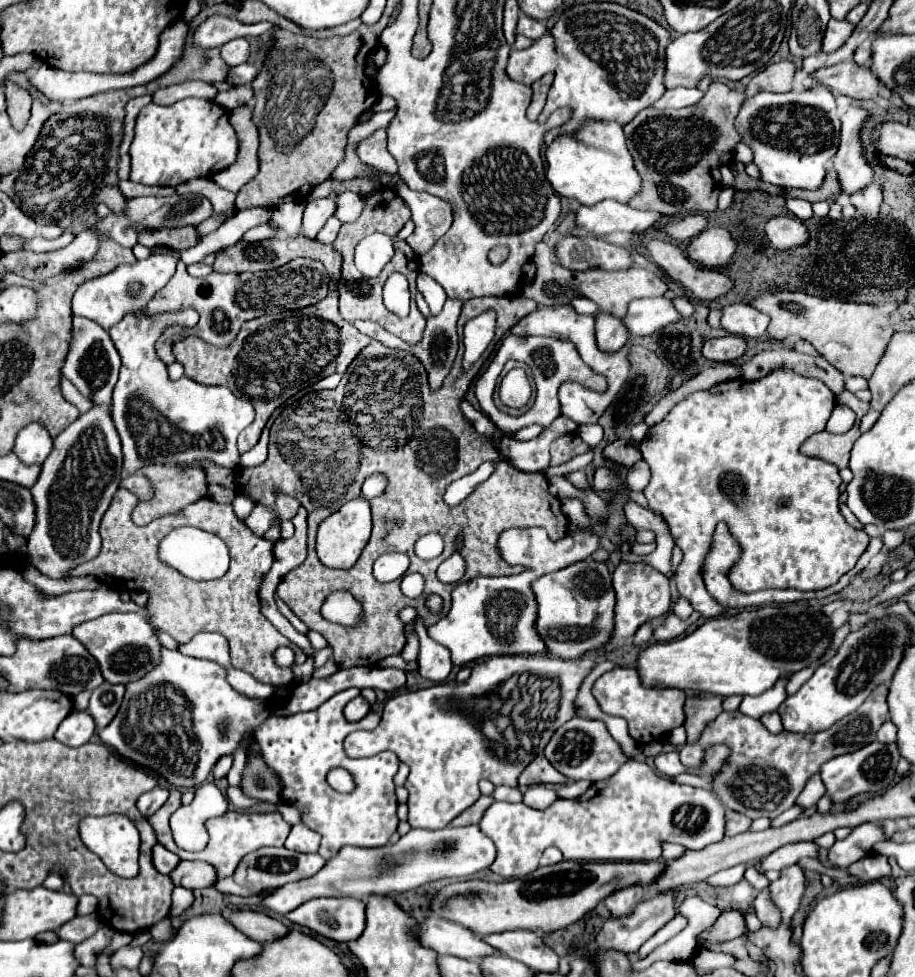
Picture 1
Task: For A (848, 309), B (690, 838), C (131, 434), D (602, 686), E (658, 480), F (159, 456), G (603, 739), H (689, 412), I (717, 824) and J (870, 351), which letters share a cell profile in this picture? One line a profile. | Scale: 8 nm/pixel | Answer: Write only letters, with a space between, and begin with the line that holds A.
A J
B I
C F
D
E H
G

